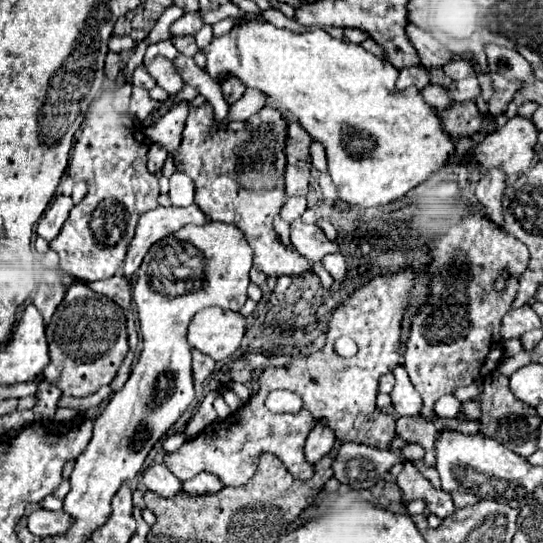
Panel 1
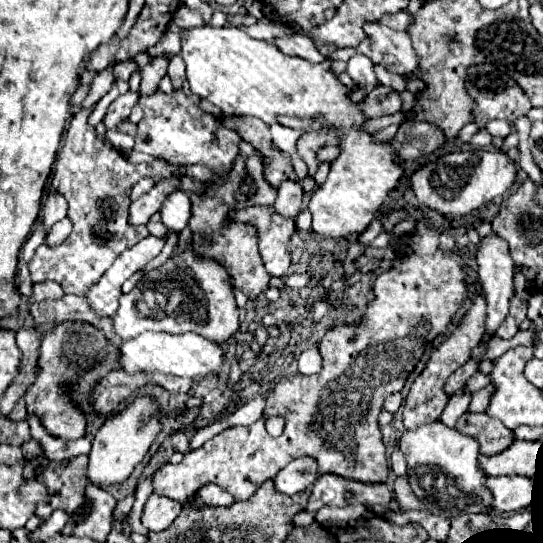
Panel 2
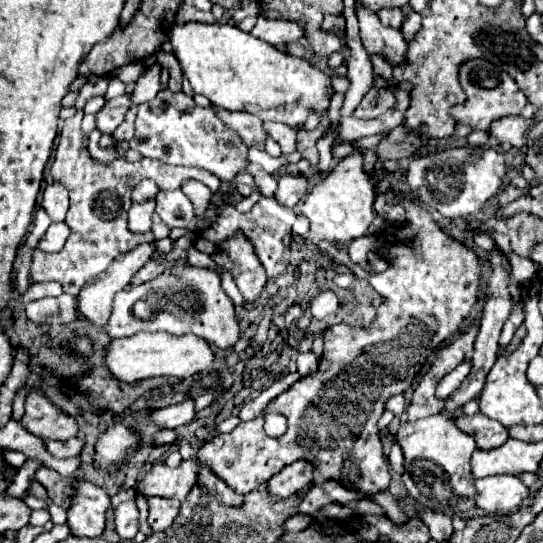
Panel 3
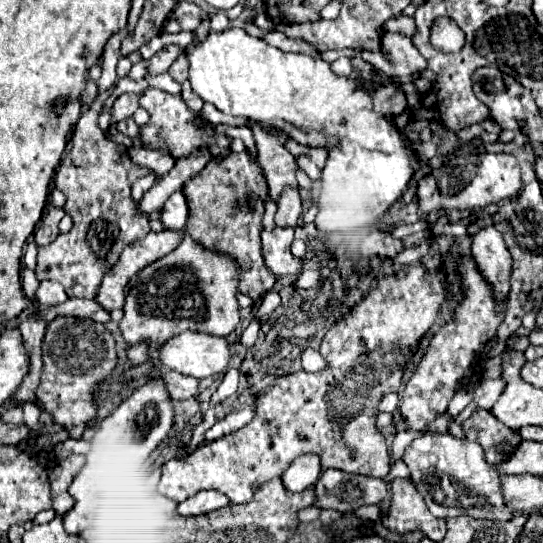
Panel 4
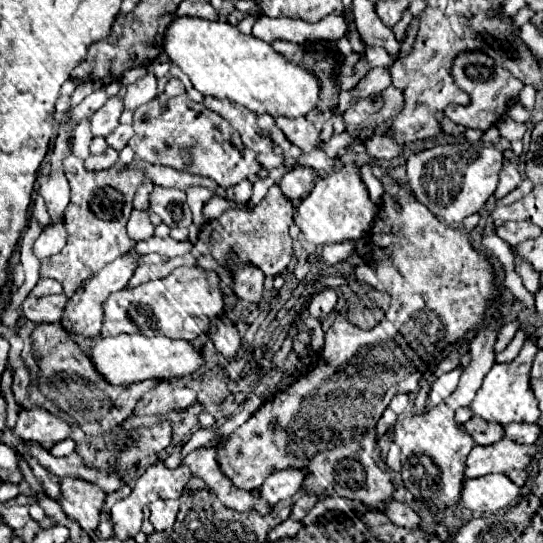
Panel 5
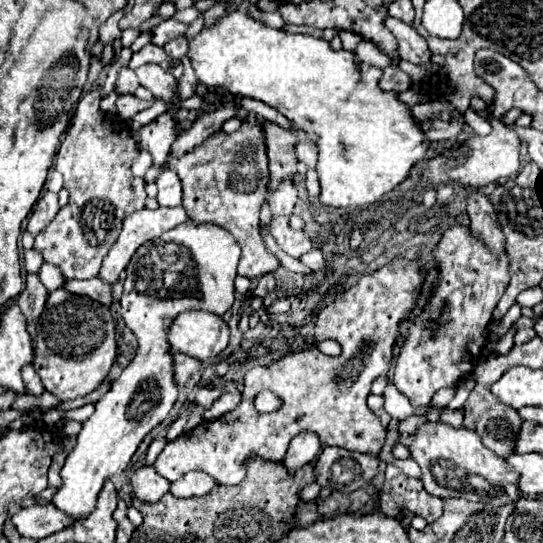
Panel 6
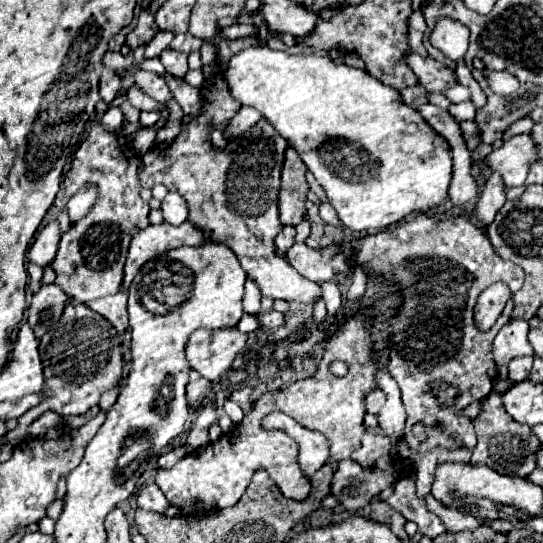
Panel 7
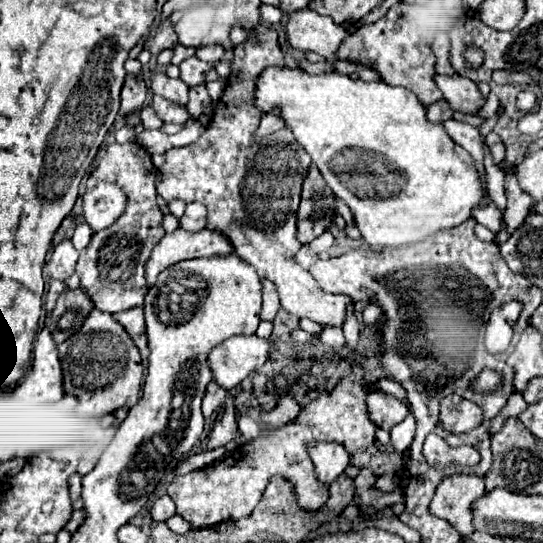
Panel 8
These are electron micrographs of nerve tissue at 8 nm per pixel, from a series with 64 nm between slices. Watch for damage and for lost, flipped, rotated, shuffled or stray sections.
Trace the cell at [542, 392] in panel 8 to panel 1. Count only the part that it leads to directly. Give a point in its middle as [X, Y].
[530, 340]

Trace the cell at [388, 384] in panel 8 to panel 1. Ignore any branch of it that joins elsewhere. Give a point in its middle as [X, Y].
[404, 397]

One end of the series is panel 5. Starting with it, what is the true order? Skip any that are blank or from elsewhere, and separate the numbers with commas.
5, 3, 2, 4, 6, 1, 7, 8

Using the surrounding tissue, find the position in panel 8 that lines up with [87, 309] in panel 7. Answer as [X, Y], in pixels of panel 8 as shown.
[103, 320]

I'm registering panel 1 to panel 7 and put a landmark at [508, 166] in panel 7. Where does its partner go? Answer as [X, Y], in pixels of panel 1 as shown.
[516, 145]

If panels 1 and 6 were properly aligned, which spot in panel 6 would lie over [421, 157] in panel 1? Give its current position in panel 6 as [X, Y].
[409, 159]

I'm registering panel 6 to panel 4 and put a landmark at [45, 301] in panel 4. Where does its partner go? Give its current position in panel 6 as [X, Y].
[41, 280]

